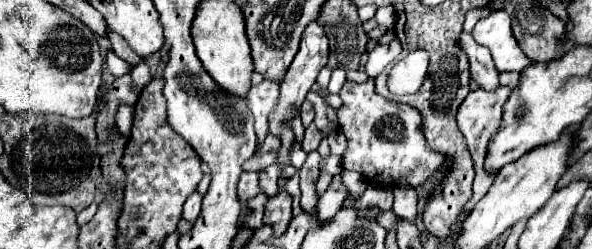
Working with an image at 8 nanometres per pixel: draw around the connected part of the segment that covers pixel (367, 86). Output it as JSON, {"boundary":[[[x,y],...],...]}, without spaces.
{"boundary":[[[373,80],[363,84],[345,82],[339,90],[343,106],[337,108],[339,130],[347,138],[347,150],[341,158],[345,170],[355,170],[371,180],[383,178],[383,186],[411,186],[423,184],[435,170],[441,168],[443,156],[431,152],[421,130],[421,116],[407,104],[395,104],[373,92]]]}

